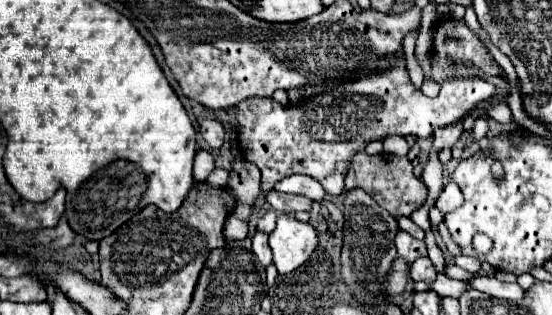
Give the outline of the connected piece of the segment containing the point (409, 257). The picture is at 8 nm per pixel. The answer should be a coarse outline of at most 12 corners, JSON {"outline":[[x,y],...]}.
{"outline":[[404,231],[396,235],[398,257],[408,265],[426,255],[426,243]]}

